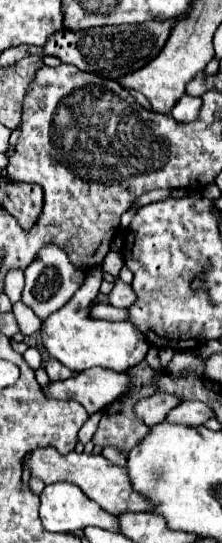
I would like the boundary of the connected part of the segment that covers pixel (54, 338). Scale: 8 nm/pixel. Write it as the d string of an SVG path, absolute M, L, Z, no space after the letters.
M97 265L93 271L87 273L81 289L65 303L57 313L51 313L41 327L41 339L49 355L53 355L57 361L67 365L73 373L91 369L91 367L103 367L117 373L125 373L127 369L141 363L149 351L147 337L129 321L95 321L89 317L89 307L93 303L93 295L97 293L99 285L103 281L103 265Z

